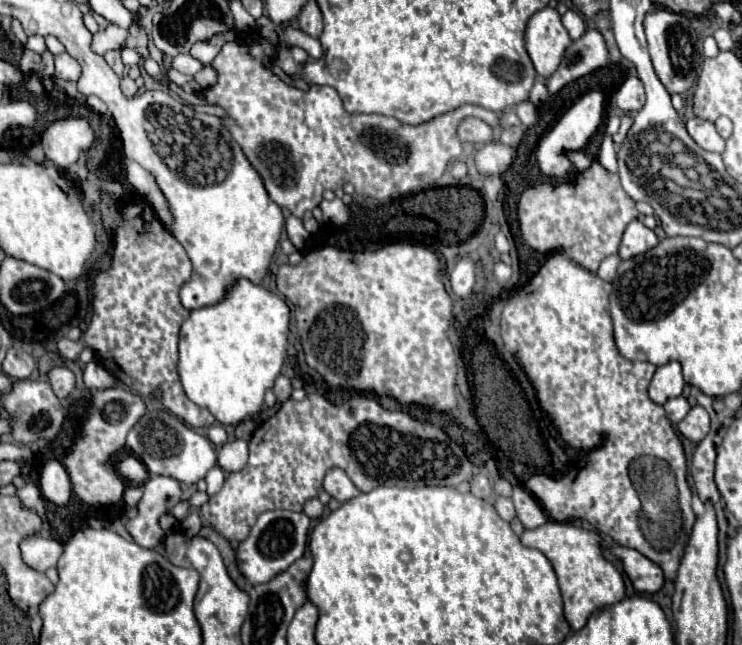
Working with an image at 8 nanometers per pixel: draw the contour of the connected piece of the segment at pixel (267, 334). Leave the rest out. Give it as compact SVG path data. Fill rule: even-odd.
M245 277L237 279L217 305L193 309L181 327L179 341L179 375L187 397L199 407L207 407L221 425L237 425L247 415L259 413L263 395L273 387L287 357L289 319L289 307L279 295Z

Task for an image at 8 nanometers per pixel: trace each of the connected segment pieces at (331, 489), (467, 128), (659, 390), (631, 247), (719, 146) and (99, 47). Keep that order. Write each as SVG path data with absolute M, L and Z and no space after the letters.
M331 469L325 475L323 489L333 499L337 499L339 503L345 503L345 501L349 501L349 499L353 499L353 497L359 495L359 489L353 485L353 481L347 477L347 473L343 469Z
M467 117L467 119L463 119L459 123L457 135L459 135L461 141L469 141L469 143L489 143L493 139L493 129L489 125L485 125L481 119Z
M669 361L667 365L657 367L653 379L651 379L651 387L649 387L649 397L663 405L667 399L679 397L683 391L683 375L681 375L681 365L677 361Z
M635 219L627 225L627 229L623 233L619 255L621 255L621 259L631 259L635 255L647 253L655 245L657 245L657 235L651 229L647 229L639 219Z
M691 117L689 119L689 135L697 141L697 145L701 145L707 151L723 153L723 149L725 149L725 139L715 131L715 125L707 119Z
M109 25L107 29L95 33L93 51L97 51L99 55L105 55L105 51L109 51L109 49L119 49L127 37L129 37L127 29L121 29L117 25Z

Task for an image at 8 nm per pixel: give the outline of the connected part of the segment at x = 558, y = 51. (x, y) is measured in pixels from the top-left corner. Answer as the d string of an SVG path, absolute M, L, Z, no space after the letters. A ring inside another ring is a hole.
M545 7L529 19L525 45L537 73L545 79L553 75L563 59L565 49L571 45L571 37L555 9Z

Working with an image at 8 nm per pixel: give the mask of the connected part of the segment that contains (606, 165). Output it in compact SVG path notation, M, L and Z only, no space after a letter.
M605 135L597 159L599 159L599 163L601 163L603 169L607 169L611 173L617 171L617 165L615 165L615 145L613 145L613 139L609 135Z

